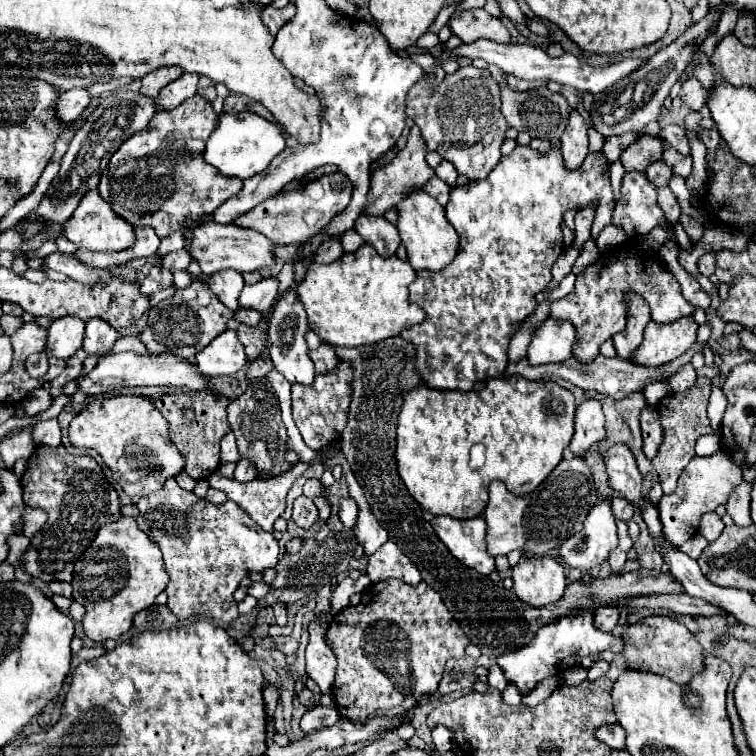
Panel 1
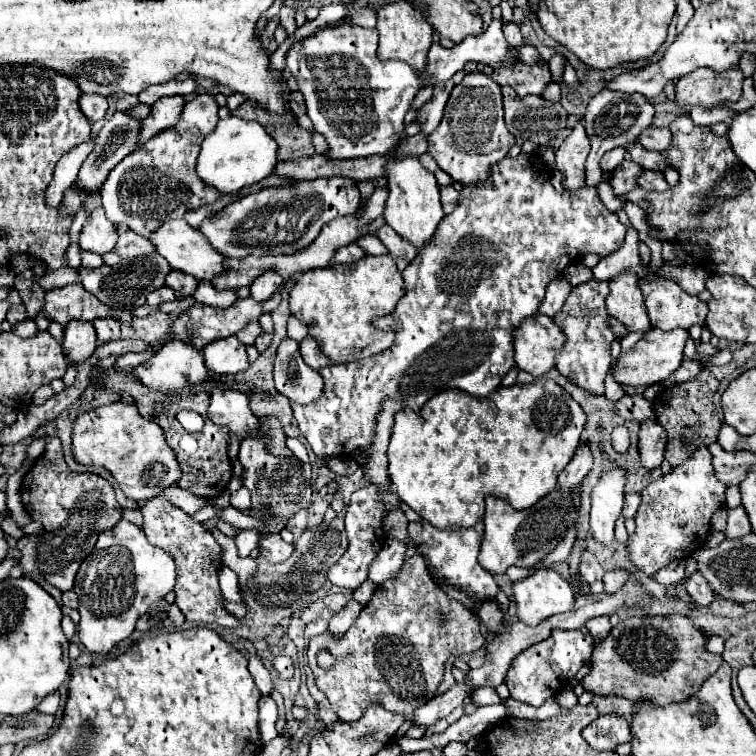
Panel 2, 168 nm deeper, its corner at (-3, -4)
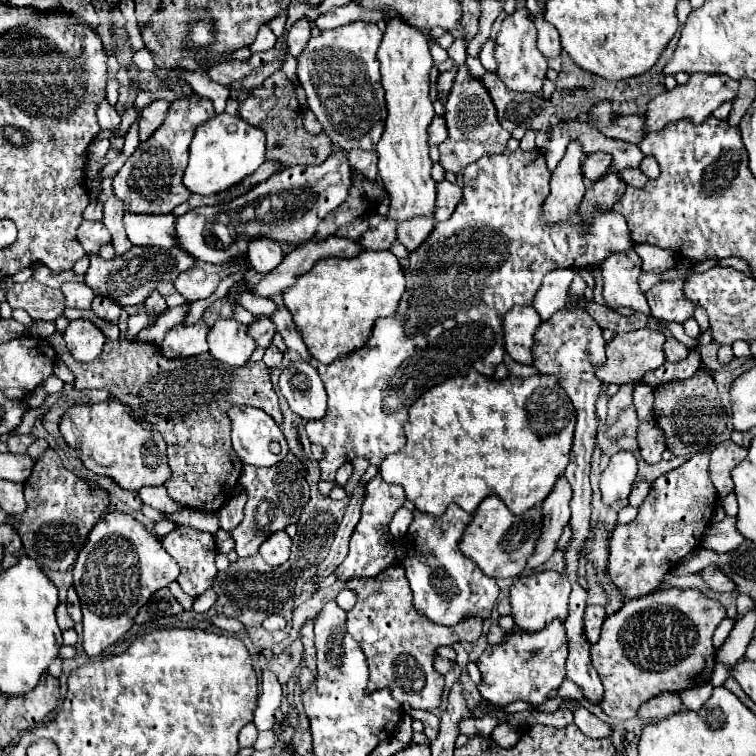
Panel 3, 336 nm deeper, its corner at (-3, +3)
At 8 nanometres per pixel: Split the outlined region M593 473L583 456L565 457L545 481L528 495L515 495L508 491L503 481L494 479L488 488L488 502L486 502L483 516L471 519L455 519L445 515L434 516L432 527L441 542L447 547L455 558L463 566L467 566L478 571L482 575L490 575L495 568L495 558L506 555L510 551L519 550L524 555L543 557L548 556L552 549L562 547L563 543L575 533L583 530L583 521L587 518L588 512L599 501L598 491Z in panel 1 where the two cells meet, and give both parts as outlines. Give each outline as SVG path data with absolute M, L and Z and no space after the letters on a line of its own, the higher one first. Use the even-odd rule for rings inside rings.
M583 456L565 457L557 467L551 471L551 474L545 478L545 481L528 495L515 495L508 491L503 481L494 479L488 488L488 502L486 502L483 518L487 525L487 552L493 557L506 555L510 551L519 550L524 555L543 557L548 556L552 549L562 547L563 543L572 537L575 533L583 530L583 521L587 518L588 512L599 501L598 491L593 473Z
M445 515L434 516L432 527L441 542L463 566L490 575L495 558L487 552L487 525L483 516L455 519Z

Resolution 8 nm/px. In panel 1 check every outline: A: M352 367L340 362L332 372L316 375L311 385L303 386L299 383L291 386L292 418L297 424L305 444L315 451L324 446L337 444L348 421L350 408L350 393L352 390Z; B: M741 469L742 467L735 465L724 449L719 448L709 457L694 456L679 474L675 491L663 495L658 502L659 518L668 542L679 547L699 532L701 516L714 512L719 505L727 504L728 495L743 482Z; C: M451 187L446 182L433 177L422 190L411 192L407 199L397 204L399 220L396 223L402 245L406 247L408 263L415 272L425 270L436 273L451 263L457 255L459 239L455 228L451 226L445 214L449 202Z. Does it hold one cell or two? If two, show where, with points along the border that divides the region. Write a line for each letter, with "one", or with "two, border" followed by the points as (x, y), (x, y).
A: one
B: one
C: two, border (421, 190), (432, 196), (444, 208)

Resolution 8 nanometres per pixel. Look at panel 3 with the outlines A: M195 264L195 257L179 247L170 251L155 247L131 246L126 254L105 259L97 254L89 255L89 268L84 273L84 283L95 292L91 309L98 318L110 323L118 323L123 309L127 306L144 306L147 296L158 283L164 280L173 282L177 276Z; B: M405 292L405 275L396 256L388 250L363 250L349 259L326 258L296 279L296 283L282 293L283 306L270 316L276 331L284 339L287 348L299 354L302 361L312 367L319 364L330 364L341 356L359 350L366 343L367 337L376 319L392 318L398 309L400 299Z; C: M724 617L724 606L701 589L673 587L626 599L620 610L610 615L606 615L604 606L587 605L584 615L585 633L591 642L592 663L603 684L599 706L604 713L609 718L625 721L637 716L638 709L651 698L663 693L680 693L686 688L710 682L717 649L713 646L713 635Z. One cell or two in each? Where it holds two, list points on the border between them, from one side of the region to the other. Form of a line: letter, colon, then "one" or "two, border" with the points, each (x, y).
A: two, border (95, 295), (99, 294), (108, 297), (122, 309)
B: two, border (284, 305), (293, 323), (301, 333), (309, 353), (319, 363)
C: two, border (607, 615), (601, 625), (598, 638), (591, 645)

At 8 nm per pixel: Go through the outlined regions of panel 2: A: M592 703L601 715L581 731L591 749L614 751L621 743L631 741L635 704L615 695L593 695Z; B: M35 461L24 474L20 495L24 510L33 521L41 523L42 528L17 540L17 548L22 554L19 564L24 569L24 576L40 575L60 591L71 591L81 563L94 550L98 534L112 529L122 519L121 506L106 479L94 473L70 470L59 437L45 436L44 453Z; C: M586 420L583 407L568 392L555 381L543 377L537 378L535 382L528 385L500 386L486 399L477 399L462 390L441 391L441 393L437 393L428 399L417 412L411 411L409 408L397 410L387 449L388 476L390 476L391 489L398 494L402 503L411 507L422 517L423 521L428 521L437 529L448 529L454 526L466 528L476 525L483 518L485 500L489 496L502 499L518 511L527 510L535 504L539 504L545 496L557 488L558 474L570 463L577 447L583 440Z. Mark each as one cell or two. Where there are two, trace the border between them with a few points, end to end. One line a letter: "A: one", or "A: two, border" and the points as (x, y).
A: two, border (600, 716), (604, 714), (621, 716), (630, 726)
B: one
C: one

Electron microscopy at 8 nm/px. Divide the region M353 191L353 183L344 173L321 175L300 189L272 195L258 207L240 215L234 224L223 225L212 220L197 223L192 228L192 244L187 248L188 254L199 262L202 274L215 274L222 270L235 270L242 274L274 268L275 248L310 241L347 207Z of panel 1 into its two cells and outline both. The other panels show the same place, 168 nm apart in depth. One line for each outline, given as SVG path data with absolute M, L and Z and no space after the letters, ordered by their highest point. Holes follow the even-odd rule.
M344 173L321 175L300 189L272 195L260 203L258 207L240 215L234 221L234 226L259 231L259 234L267 236L277 247L300 244L304 241L310 241L318 235L322 228L325 228L339 212L343 211L350 202L353 191L353 183L350 181L350 177Z
M211 220L197 223L192 228L191 236L192 244L187 248L188 254L199 262L202 274L215 274L222 270L235 270L242 274L276 266L276 244L251 228L238 227L234 224L223 225Z

